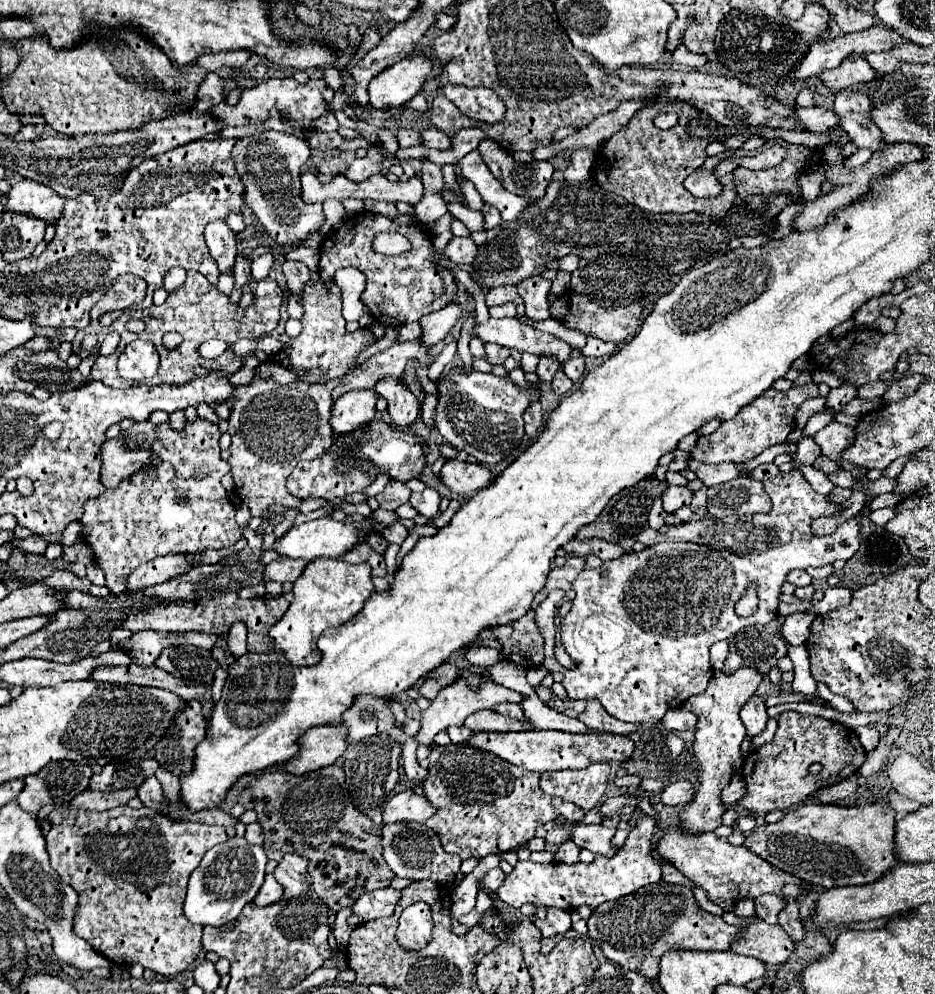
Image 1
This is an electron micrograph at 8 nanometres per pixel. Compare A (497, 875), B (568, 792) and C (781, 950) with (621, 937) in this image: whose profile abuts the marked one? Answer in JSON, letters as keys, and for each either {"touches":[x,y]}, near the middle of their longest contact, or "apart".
{"A":"apart","B":"apart","C":{"touches":[736,939]}}

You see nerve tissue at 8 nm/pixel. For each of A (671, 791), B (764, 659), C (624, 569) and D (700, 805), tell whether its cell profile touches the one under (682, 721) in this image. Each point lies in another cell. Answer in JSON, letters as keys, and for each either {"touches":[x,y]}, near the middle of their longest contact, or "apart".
{"A":"apart","B":"apart","C":{"touches":[669,709]},"D":{"touches":[693,713]}}

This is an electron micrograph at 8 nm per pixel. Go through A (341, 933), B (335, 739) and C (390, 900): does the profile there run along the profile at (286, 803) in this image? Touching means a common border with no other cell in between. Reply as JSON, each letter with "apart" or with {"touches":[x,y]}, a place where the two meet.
{"A":{"touches":[342,907]},"B":{"touches":[308,772]},"C":{"touches":[368,891]}}

